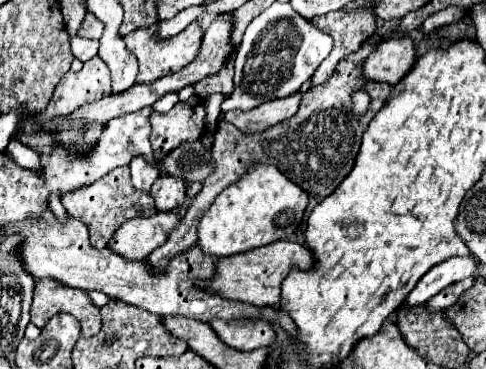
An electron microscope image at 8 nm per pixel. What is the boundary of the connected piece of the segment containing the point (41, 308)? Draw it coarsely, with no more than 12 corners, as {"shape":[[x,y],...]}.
{"shape":[[37,282],[31,322],[69,312],[83,338],[101,330],[101,312],[85,290]]}

